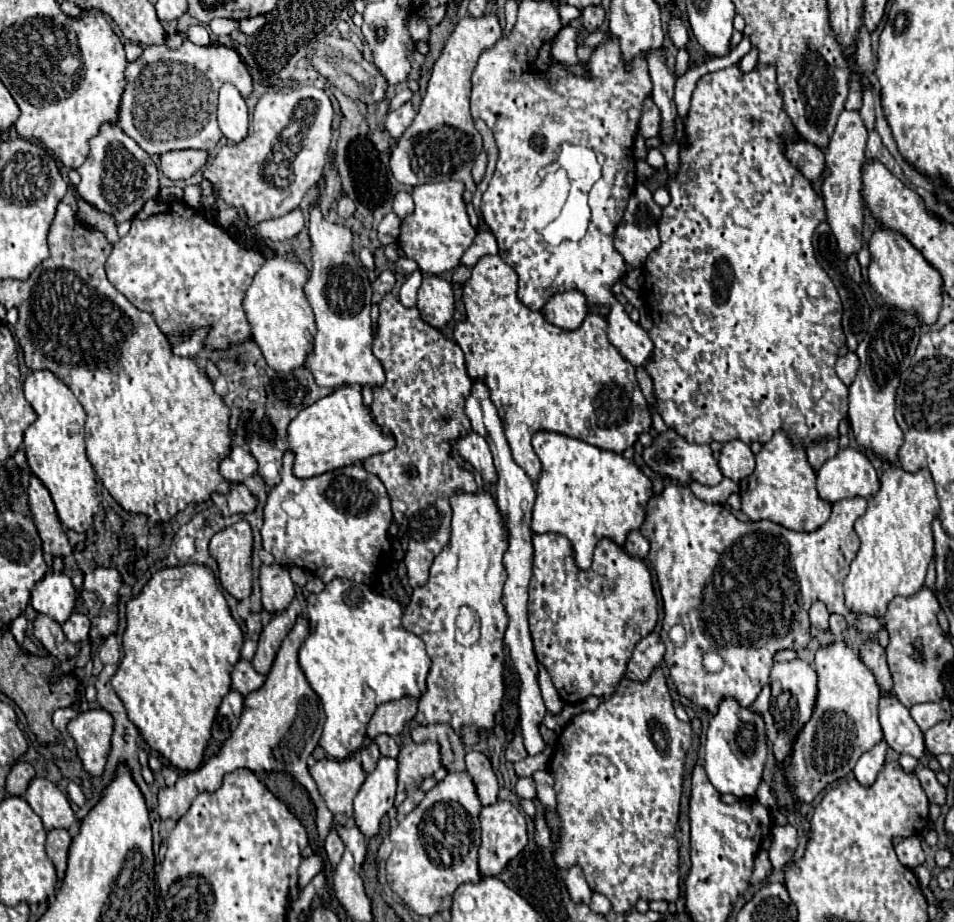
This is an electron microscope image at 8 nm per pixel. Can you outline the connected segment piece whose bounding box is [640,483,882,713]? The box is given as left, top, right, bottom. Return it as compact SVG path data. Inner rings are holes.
M670 483L660 495L652 497L646 505L646 519L640 531L650 541L648 561L656 571L664 601L664 625L660 631L666 645L664 661L678 693L706 707L710 713L718 711L718 705L726 695L734 697L740 705L750 707L756 701L760 689L768 683L774 653L780 649L798 651L808 645L808 609L814 601L822 601L830 613L846 617L848 627L876 635L882 623L870 615L848 609L844 605L842 591L842 581L846 579L850 563L860 549L858 535L854 533L854 521L866 511L866 507L868 499L864 497L836 501L832 505L830 519L820 529L812 533L798 533L772 521L738 521L728 507L708 505L696 499L692 491L680 483ZM674 625L682 625L686 629L686 643L682 647L676 647L668 637ZM708 649L716 649L724 657L722 671L704 671L702 655Z

